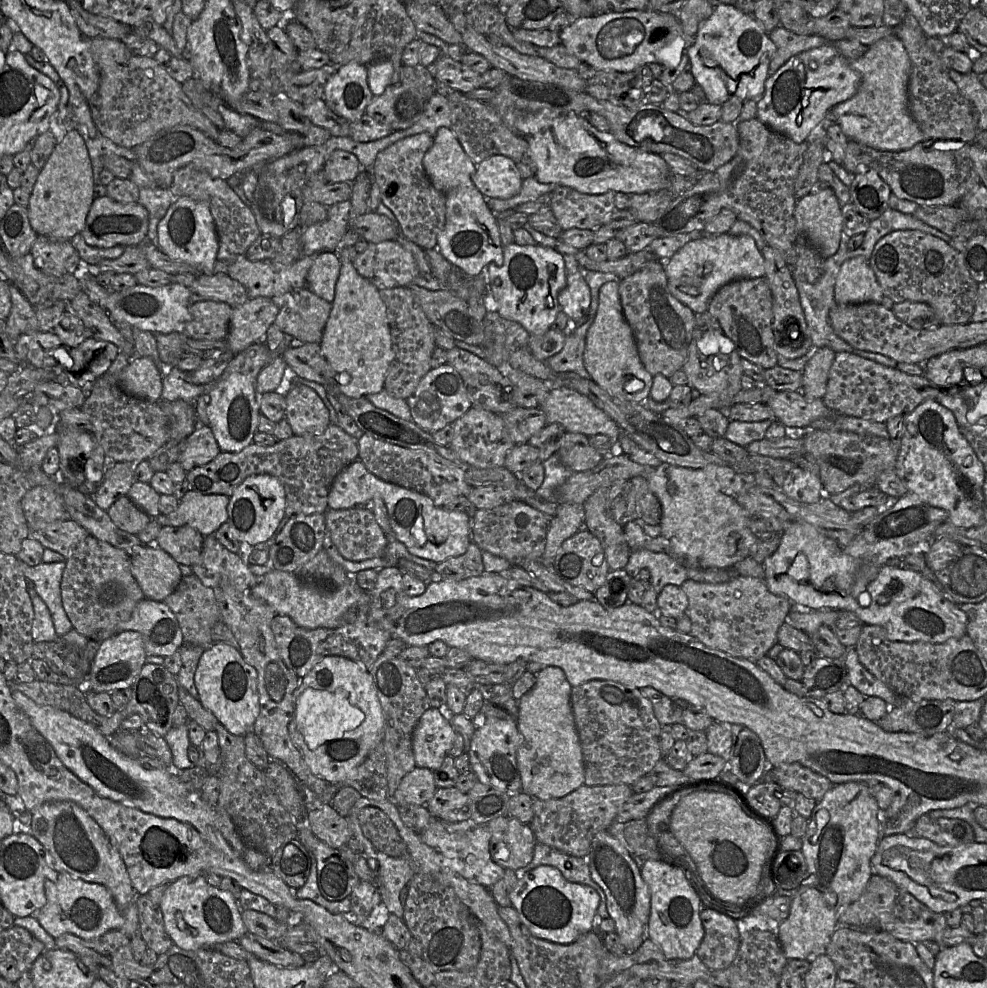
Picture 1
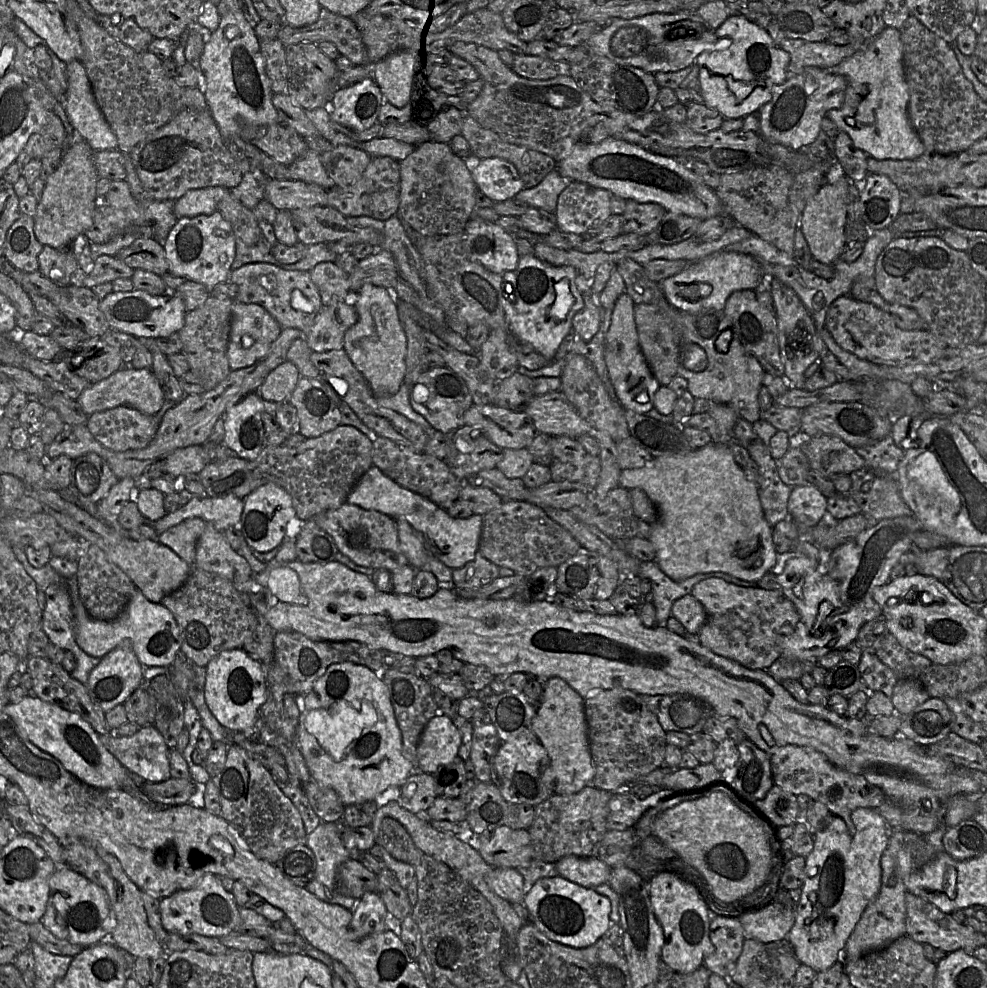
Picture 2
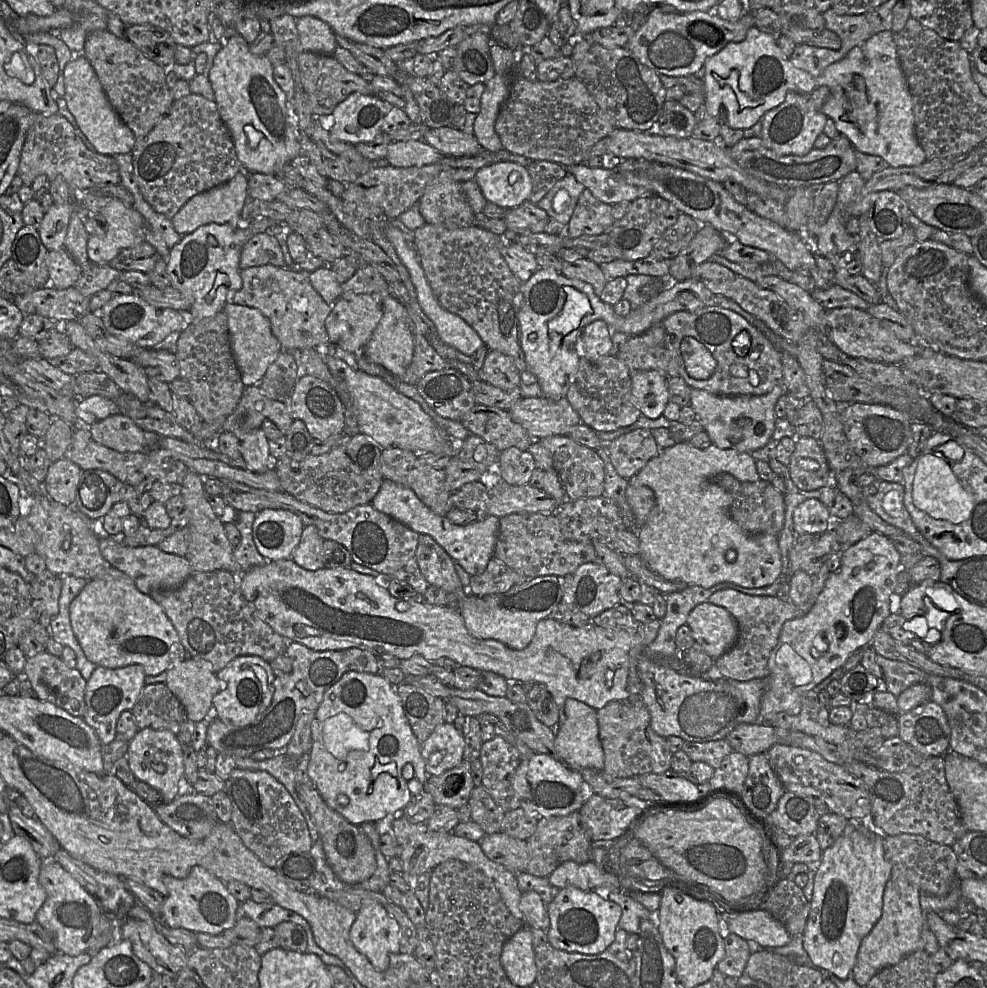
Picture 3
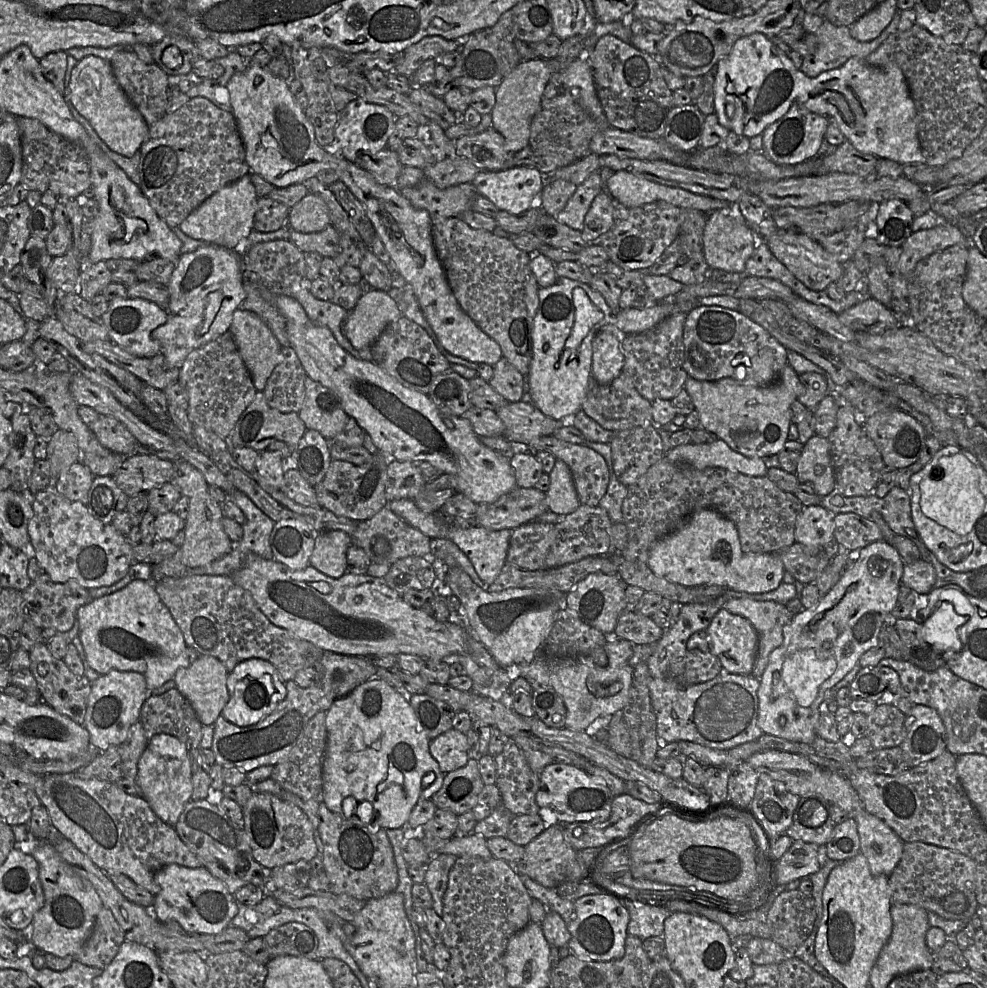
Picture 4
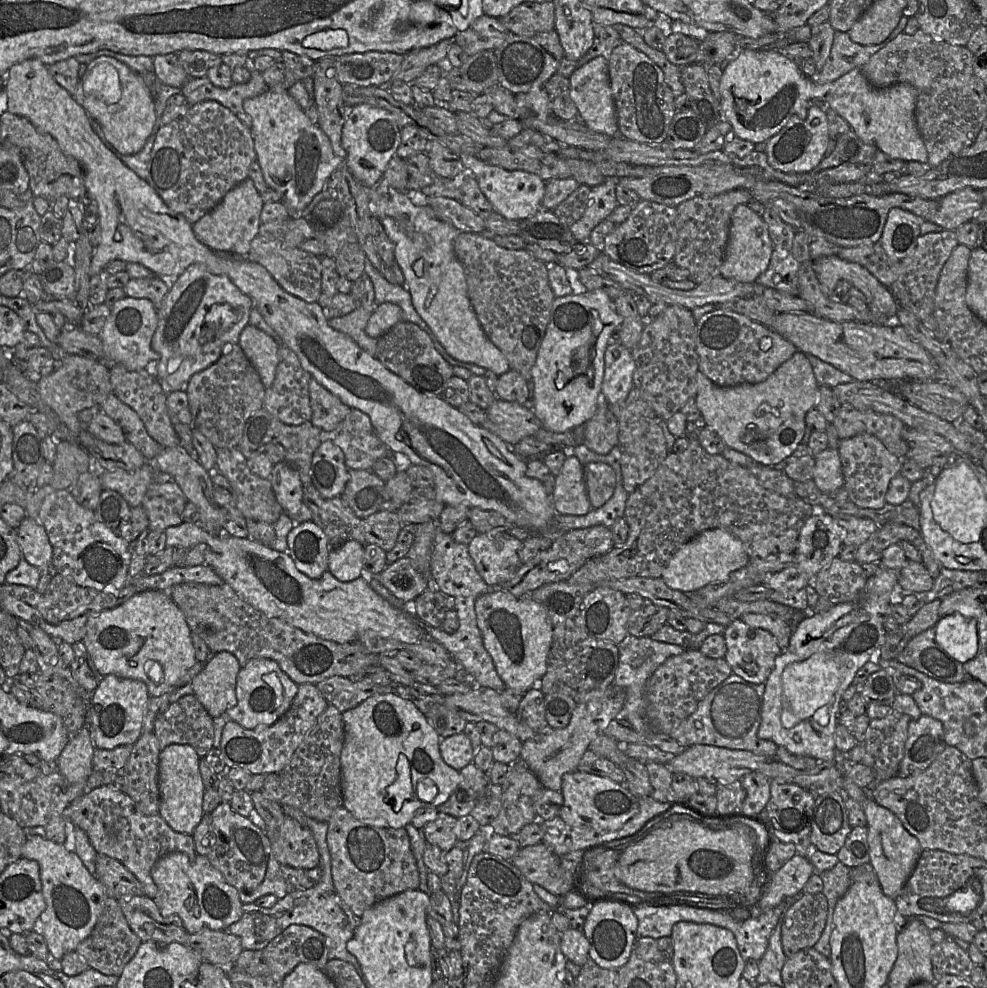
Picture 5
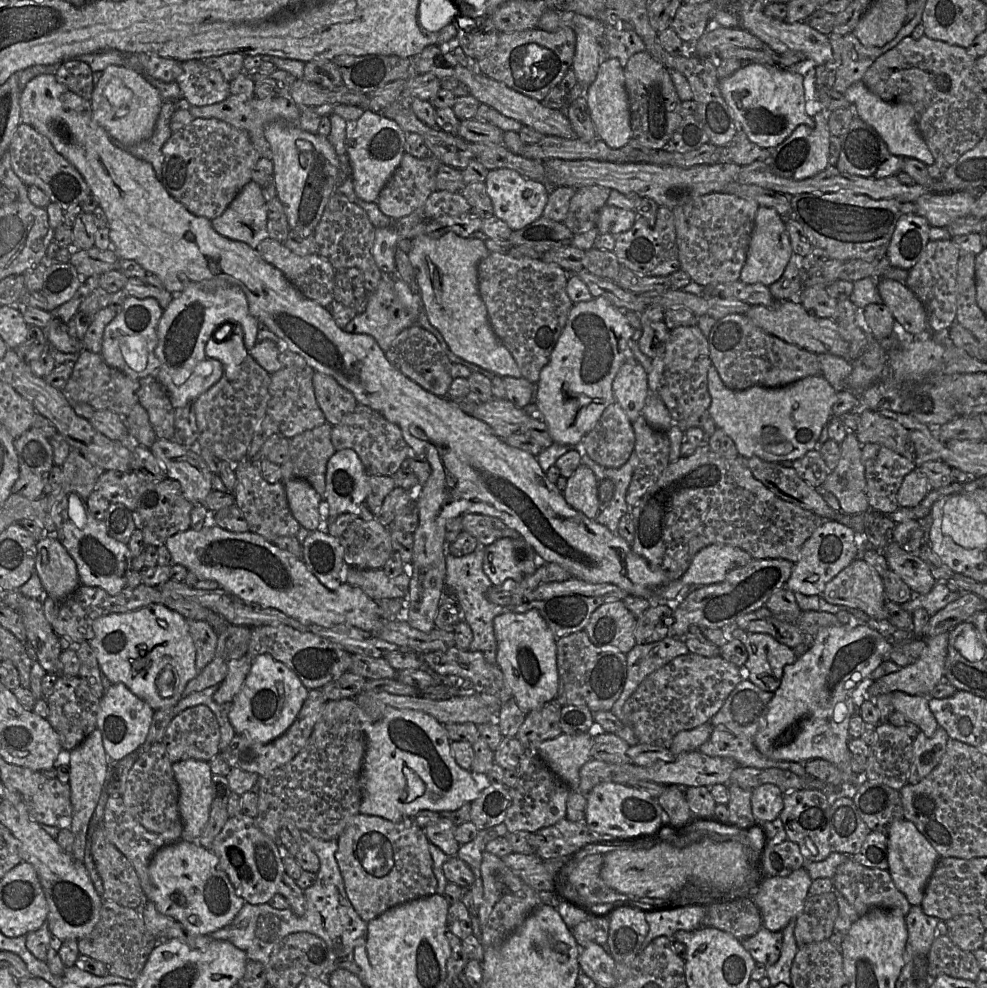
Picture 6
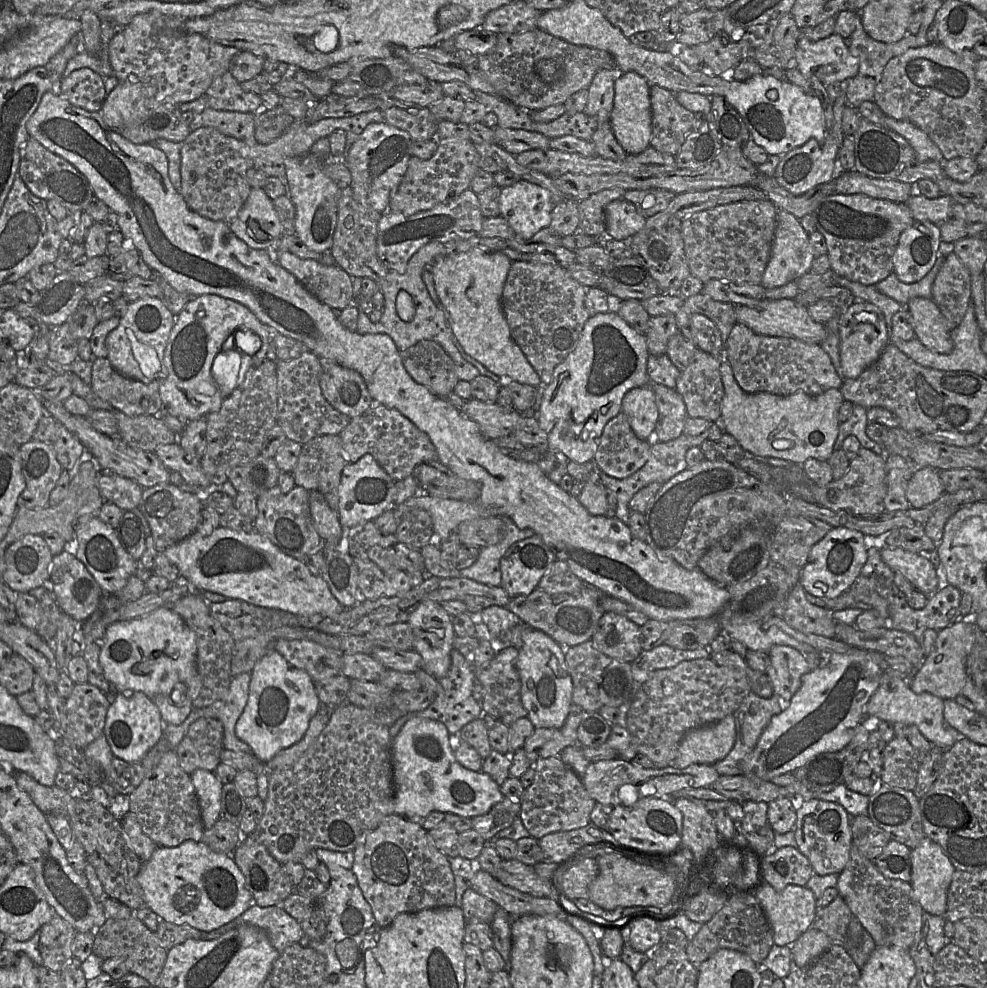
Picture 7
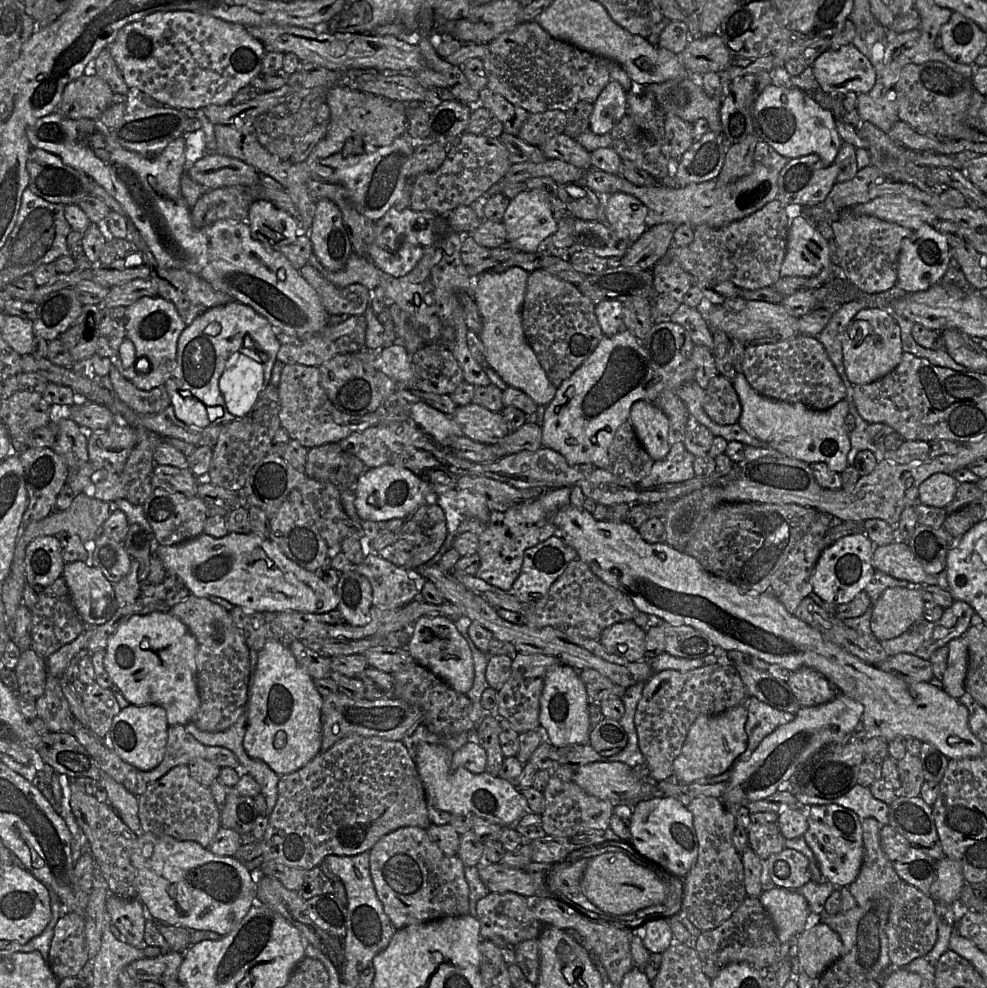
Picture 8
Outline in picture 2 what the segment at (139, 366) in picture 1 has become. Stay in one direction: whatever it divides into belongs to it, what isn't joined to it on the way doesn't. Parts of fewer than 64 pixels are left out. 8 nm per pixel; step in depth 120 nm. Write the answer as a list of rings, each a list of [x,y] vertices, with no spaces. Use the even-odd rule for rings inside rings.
[[[123,367],[109,377],[88,386],[77,399],[87,416],[118,406],[133,407],[147,415],[157,414],[163,406],[164,394],[151,369]]]

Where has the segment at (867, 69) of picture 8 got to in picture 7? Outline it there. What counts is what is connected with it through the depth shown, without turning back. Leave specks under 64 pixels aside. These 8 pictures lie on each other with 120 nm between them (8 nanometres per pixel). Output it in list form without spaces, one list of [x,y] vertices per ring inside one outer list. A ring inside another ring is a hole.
[[[836,33],[817,41],[800,36],[794,65],[810,80],[828,85],[856,76],[859,59],[850,53],[846,40]]]

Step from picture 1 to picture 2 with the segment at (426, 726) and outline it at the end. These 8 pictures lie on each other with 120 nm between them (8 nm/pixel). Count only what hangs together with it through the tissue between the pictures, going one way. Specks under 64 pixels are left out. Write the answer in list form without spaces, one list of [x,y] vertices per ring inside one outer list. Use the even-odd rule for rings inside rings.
[[[438,713],[425,726],[417,752],[417,769],[434,774],[440,767],[450,764],[457,756],[461,734],[454,720]]]

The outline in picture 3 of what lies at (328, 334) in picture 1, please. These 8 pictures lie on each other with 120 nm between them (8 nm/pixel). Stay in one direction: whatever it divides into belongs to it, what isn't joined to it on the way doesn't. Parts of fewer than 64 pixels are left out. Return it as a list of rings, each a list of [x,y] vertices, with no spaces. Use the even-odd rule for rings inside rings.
[[[394,296],[381,298],[382,318],[362,349],[365,357],[375,364],[381,365],[393,375],[402,378],[411,364],[414,354],[414,338],[406,309]]]

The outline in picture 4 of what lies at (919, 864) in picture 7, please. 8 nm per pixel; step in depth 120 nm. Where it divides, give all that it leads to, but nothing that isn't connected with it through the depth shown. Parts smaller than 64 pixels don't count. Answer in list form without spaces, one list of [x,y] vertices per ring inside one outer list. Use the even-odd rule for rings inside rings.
[[[865,809],[856,812],[855,821],[860,839],[860,853],[866,858],[871,872],[889,877],[901,859],[904,841],[881,819]]]

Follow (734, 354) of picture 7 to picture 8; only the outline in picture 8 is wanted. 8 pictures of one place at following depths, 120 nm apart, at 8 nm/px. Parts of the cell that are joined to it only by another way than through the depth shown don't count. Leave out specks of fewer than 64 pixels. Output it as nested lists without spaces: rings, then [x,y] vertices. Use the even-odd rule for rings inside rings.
[[[799,334],[775,343],[746,345],[742,373],[761,395],[801,402],[818,411],[827,410],[846,398],[846,387],[839,373],[823,344],[813,336]]]

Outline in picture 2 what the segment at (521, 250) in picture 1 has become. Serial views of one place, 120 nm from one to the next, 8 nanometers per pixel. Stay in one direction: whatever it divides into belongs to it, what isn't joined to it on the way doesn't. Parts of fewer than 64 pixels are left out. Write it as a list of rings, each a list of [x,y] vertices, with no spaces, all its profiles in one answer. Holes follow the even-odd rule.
[[[521,255],[513,271],[501,274],[504,279],[503,308],[508,331],[531,344],[547,360],[553,361],[560,344],[573,330],[573,318],[584,307],[584,294],[576,284],[579,275],[573,266],[552,266],[535,255]]]

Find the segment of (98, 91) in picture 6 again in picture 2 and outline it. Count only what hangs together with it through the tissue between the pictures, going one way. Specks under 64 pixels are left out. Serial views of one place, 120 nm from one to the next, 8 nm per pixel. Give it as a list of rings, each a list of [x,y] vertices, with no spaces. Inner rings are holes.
[[[69,62],[66,74],[65,110],[73,127],[93,151],[117,149],[117,137],[96,102],[83,63]]]

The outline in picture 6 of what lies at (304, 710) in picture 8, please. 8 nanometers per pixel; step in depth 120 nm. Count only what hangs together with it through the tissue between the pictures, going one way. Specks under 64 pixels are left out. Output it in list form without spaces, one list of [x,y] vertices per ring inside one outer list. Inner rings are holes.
[[[270,654],[258,655],[253,661],[244,684],[233,700],[229,720],[237,734],[255,742],[269,743],[283,735],[297,718],[308,696],[298,676]]]

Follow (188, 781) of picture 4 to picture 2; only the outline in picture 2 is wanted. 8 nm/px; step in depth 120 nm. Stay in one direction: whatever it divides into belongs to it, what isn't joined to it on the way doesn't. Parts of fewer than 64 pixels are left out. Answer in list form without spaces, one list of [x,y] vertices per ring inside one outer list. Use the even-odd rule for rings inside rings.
[[[152,725],[140,727],[132,736],[117,736],[113,729],[100,735],[103,745],[123,767],[142,782],[159,783],[171,777],[170,748]]]

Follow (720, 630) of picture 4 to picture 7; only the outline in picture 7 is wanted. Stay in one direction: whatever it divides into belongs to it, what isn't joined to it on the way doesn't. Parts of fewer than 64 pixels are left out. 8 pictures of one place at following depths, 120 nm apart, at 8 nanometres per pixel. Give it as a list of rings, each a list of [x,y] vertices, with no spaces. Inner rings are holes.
[[[774,645],[767,652],[769,665],[765,674],[772,682],[774,695],[788,703],[801,686],[803,675],[810,671],[799,650],[786,645]]]

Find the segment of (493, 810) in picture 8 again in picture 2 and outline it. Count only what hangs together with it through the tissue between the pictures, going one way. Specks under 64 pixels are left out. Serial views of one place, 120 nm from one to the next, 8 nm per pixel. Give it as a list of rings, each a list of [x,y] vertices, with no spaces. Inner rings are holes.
[[[352,662],[331,664],[318,678],[310,692],[303,695],[302,713],[296,728],[295,742],[309,773],[318,784],[334,789],[344,806],[374,801],[390,786],[401,788],[416,767],[403,755],[402,734],[391,696],[380,673]]]

